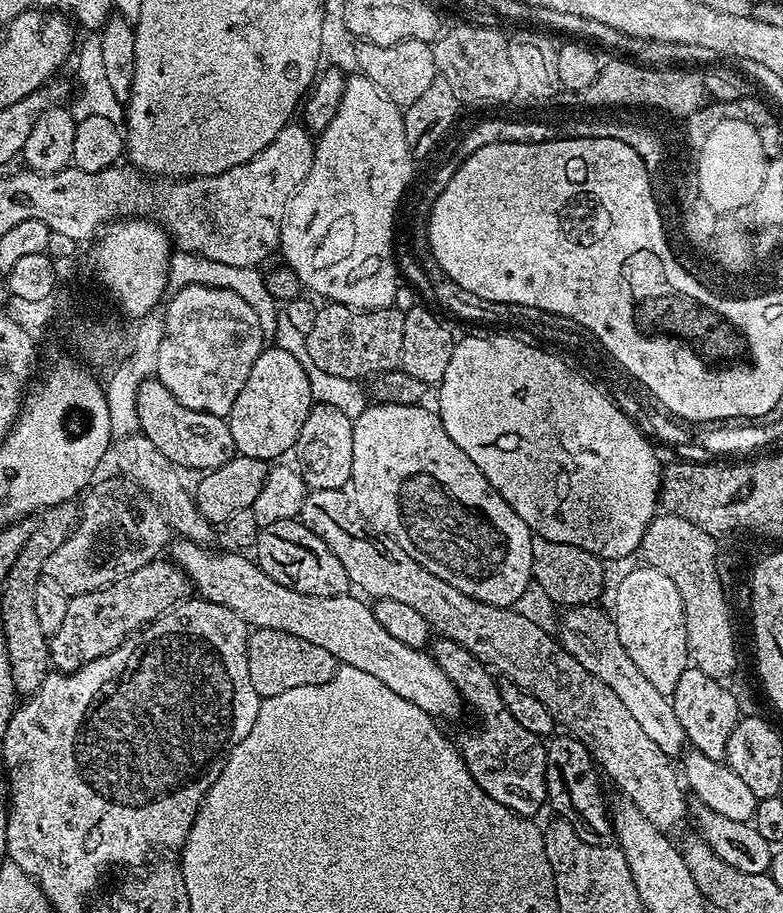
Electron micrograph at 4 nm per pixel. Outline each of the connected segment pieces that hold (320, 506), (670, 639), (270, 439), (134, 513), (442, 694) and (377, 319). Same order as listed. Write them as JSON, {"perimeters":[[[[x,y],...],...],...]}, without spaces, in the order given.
{"perimeters":[[[[338,489],[309,491],[302,502],[298,519],[311,532],[318,534],[318,538],[322,538],[326,546],[330,546],[330,551],[337,556],[338,562],[346,566],[348,583],[353,589],[361,588],[356,590],[372,600],[394,598],[405,606],[411,606],[416,613],[422,614],[422,618],[426,618],[433,633],[439,634],[445,640],[458,642],[458,646],[474,654],[474,658],[481,664],[495,670],[501,677],[504,675],[505,681],[516,684],[524,692],[529,692],[531,696],[538,698],[538,702],[542,702],[542,706],[550,710],[553,721],[559,727],[561,724],[564,727],[561,729],[567,735],[573,736],[575,740],[582,742],[582,746],[586,746],[599,771],[607,779],[609,776],[620,787],[619,795],[625,800],[634,802],[634,806],[638,806],[638,810],[642,810],[642,814],[646,814],[646,818],[650,818],[654,826],[672,830],[675,824],[683,822],[684,816],[686,820],[690,812],[690,800],[689,797],[684,797],[680,776],[672,765],[675,764],[673,757],[658,750],[658,745],[639,728],[638,722],[627,712],[626,705],[619,700],[618,694],[614,694],[614,690],[610,690],[606,682],[594,678],[594,674],[590,674],[590,670],[586,670],[586,666],[582,666],[578,658],[574,658],[562,647],[553,633],[551,636],[542,625],[535,624],[530,617],[516,612],[520,610],[515,607],[503,608],[478,602],[462,594],[462,590],[454,590],[450,582],[442,582],[442,578],[430,574],[430,570],[414,562],[414,558],[410,558],[410,554],[406,554],[406,550],[402,550],[402,546],[398,546],[394,538],[390,538],[385,532],[376,531],[356,508],[347,491]]],[[[639,567],[626,573],[616,588],[614,619],[618,642],[626,646],[626,654],[630,654],[634,666],[642,670],[658,694],[671,697],[674,686],[678,686],[678,678],[690,667],[686,618],[680,607],[682,594],[678,594],[678,586],[657,568]]],[[[268,346],[254,359],[254,366],[246,377],[245,385],[238,391],[233,408],[226,417],[230,426],[230,434],[234,434],[236,452],[242,456],[258,458],[269,462],[279,461],[293,451],[298,442],[298,434],[302,430],[302,422],[306,422],[306,414],[310,412],[313,401],[310,392],[310,382],[307,381],[306,370],[302,363],[288,353],[275,346]]],[[[115,479],[87,489],[78,526],[44,563],[43,575],[58,582],[69,598],[112,584],[157,559],[160,551],[169,547],[170,529],[160,508],[132,479]]],[[[183,538],[177,539],[170,548],[171,559],[184,569],[184,573],[194,585],[195,591],[197,588],[200,591],[197,593],[203,599],[218,602],[222,606],[234,610],[234,614],[238,614],[238,618],[242,618],[253,629],[282,630],[286,634],[294,634],[294,638],[306,638],[306,642],[314,642],[314,646],[322,646],[322,650],[330,650],[330,654],[340,664],[349,664],[354,666],[354,670],[374,674],[374,678],[378,678],[378,682],[382,682],[382,686],[394,690],[394,694],[398,694],[398,698],[406,698],[406,702],[414,702],[414,706],[418,706],[418,710],[422,710],[437,721],[456,720],[460,716],[460,711],[465,711],[466,705],[460,696],[460,691],[454,686],[454,682],[450,682],[450,678],[446,678],[444,671],[436,665],[436,660],[427,651],[402,646],[402,642],[397,642],[379,624],[378,618],[374,618],[371,607],[359,595],[345,594],[330,598],[314,598],[310,594],[298,594],[298,590],[278,586],[278,582],[274,582],[274,578],[270,578],[256,565],[255,559],[248,557],[247,560],[244,557],[247,555],[241,554],[239,551],[227,550],[228,552],[224,553],[208,551],[212,550],[205,545],[195,544],[193,540]]],[[[331,302],[325,303],[323,306],[317,307],[314,326],[307,328],[305,338],[306,349],[310,352],[310,359],[311,361],[316,360],[315,365],[319,369],[326,370],[327,373],[341,378],[360,382],[364,380],[363,376],[375,378],[382,372],[391,372],[400,368],[404,312],[399,307],[361,310],[359,308],[347,308],[344,304],[333,304]]]]}

